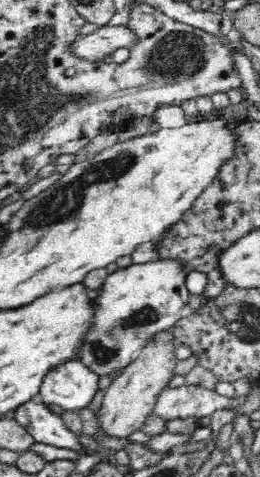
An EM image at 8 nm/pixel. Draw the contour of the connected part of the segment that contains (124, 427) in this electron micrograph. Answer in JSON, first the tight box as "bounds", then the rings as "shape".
{"bounds":[95,327,178,437],"shape":[[[172,327],[155,332],[150,340],[140,348],[134,360],[125,367],[122,374],[104,390],[100,409],[95,413],[100,430],[108,436],[126,437],[141,430],[148,416],[156,410],[156,400],[162,390],[168,388],[176,373],[178,358],[174,355],[178,347]]]}

